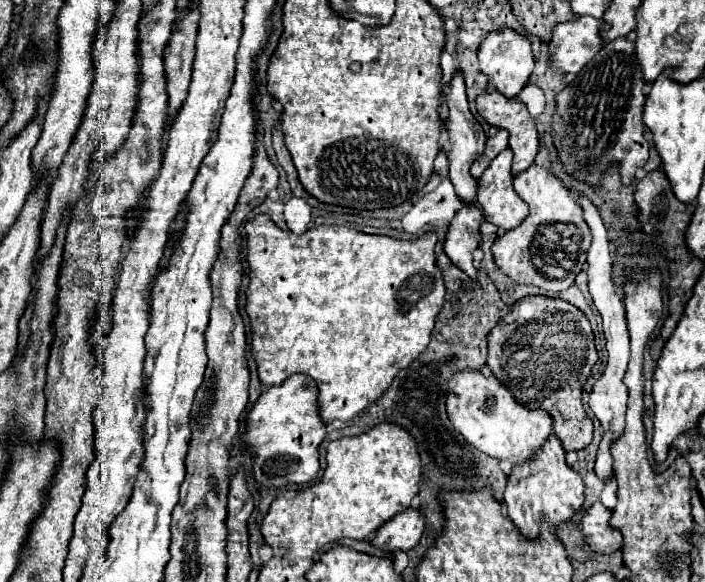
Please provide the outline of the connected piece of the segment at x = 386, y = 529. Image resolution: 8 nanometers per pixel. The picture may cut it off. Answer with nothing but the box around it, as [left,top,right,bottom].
[371,507,425,553]

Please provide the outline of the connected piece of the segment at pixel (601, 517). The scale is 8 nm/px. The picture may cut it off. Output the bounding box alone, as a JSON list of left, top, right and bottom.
[583,503,623,553]

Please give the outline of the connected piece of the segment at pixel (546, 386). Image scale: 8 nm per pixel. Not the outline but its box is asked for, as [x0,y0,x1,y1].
[487,295,597,449]

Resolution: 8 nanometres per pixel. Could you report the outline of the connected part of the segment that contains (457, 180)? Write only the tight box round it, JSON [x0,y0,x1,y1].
[447,71,485,205]

